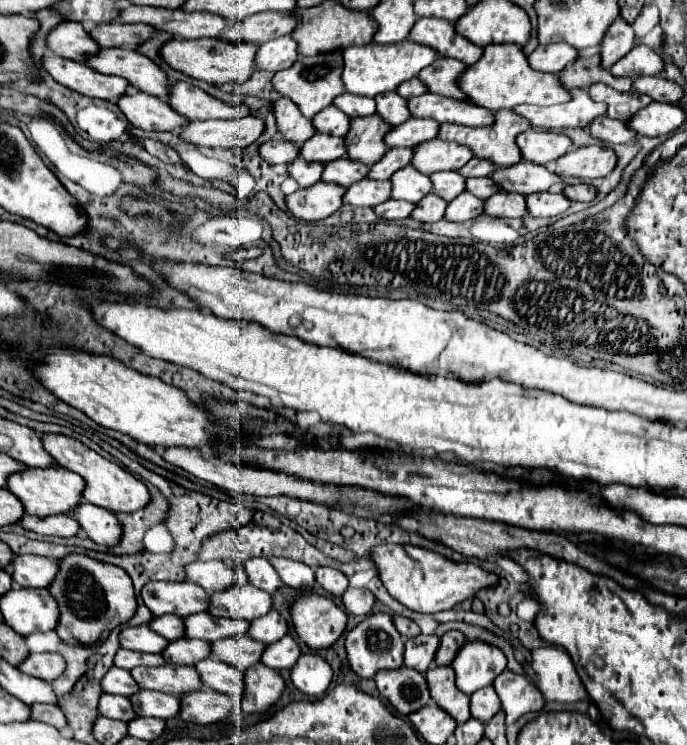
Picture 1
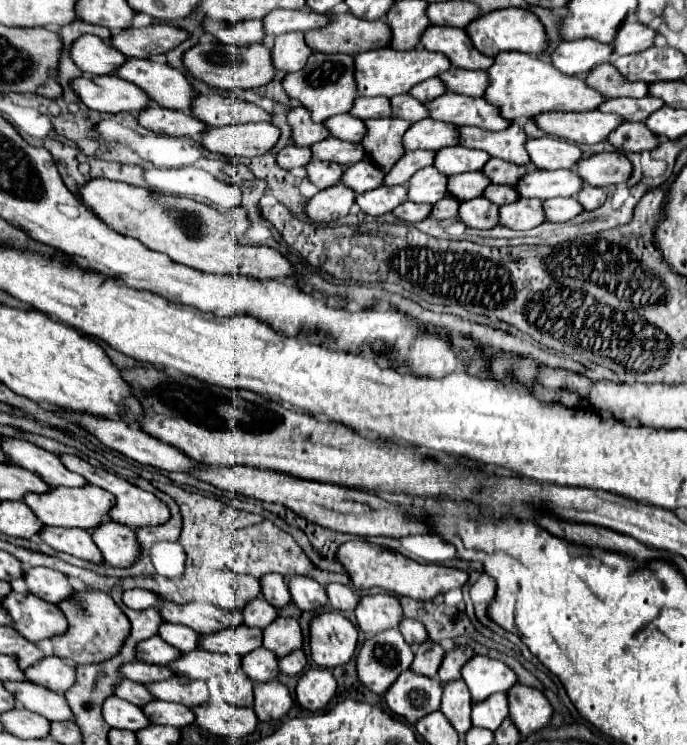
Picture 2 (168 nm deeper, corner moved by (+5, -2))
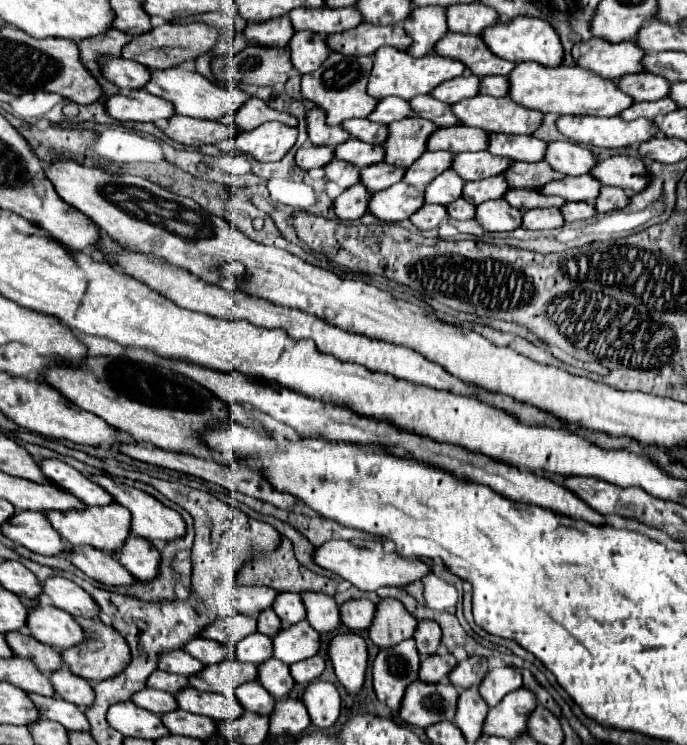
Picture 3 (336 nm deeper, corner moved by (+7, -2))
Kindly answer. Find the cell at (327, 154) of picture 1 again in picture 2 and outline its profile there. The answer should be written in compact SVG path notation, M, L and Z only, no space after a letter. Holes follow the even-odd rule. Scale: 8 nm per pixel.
M324 138L316 144L310 146L312 150L312 160L324 160L324 162L336 162L340 166L348 166L354 164L358 160L362 160L364 148L360 144L352 144L352 142L342 142L338 138Z

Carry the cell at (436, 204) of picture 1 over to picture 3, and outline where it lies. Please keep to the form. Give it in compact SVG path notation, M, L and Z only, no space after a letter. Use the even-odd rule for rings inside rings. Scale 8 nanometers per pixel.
M464 198L458 202L452 202L446 206L448 208L448 216L454 220L472 220L476 214L476 206L472 206L470 202L466 202Z

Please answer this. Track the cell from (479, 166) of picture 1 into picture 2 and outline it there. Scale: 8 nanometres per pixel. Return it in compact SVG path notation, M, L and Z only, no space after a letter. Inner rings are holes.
M490 158L482 168L482 174L490 178L492 184L508 184L508 186L516 184L518 176L522 176L524 172L526 172L524 166L516 166L498 158Z

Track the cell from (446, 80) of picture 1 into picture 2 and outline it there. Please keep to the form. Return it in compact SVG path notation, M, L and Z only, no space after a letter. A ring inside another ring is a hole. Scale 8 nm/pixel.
M450 68L438 74L442 84L448 92L464 94L464 96L482 96L486 88L486 74L480 70L464 70L464 68Z

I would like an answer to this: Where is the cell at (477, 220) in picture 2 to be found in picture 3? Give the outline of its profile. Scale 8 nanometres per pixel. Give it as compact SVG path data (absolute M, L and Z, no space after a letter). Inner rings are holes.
M488 200L478 206L476 220L488 230L488 232L506 232L516 230L522 226L522 210L512 208L506 200Z

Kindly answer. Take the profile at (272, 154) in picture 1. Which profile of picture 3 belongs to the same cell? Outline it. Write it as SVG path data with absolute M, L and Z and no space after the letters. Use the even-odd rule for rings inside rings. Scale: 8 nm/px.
M302 146L296 154L296 164L304 170L324 168L332 160L334 160L334 148L332 146Z

